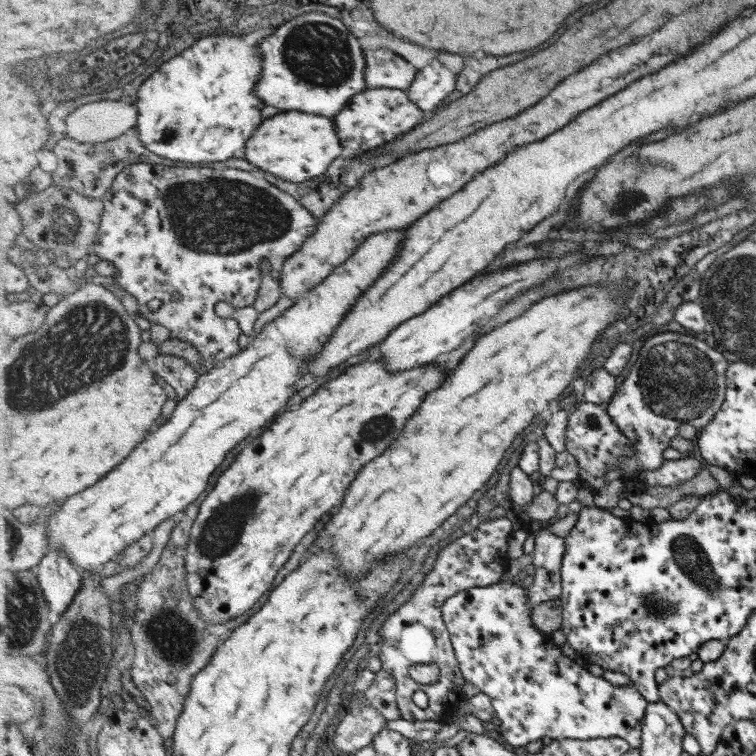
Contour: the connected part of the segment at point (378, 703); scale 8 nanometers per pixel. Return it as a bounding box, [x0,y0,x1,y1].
[364,668,402,720]

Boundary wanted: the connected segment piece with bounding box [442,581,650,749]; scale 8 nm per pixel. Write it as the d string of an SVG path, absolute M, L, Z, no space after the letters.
M500 582L491 586L470 588L445 601L442 608L445 624L465 680L492 698L492 710L500 720L501 734L514 748L527 746L544 736L553 740L594 738L624 738L632 748L642 745L644 718L650 702L636 686L615 686L608 679L593 676L573 657L554 644L549 633L541 632L532 621L533 608L528 604L528 588L520 582Z

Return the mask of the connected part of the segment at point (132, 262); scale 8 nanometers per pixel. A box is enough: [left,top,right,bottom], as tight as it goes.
[93,164,320,364]

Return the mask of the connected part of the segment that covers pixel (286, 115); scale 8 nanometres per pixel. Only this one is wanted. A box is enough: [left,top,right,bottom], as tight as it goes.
[242,111,343,182]

